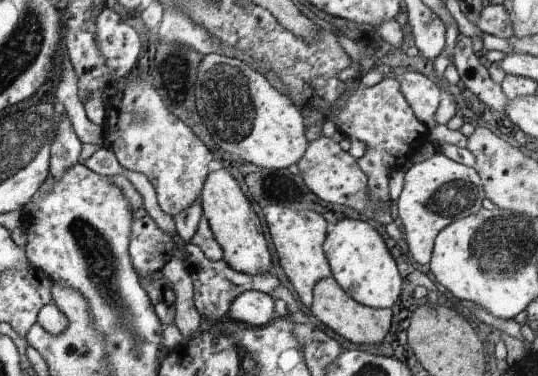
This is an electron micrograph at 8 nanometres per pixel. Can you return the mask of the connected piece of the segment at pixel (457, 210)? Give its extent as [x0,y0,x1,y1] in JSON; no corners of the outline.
[396,152,484,264]

